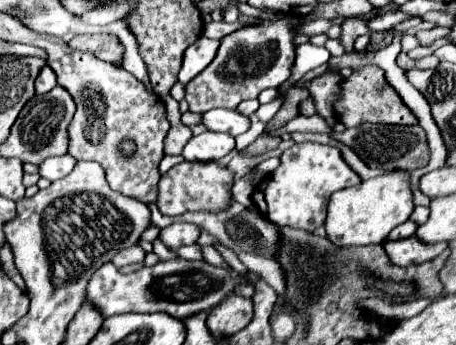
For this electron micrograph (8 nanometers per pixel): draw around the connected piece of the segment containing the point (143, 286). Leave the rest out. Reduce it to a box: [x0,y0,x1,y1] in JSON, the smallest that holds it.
[85,261,243,319]

